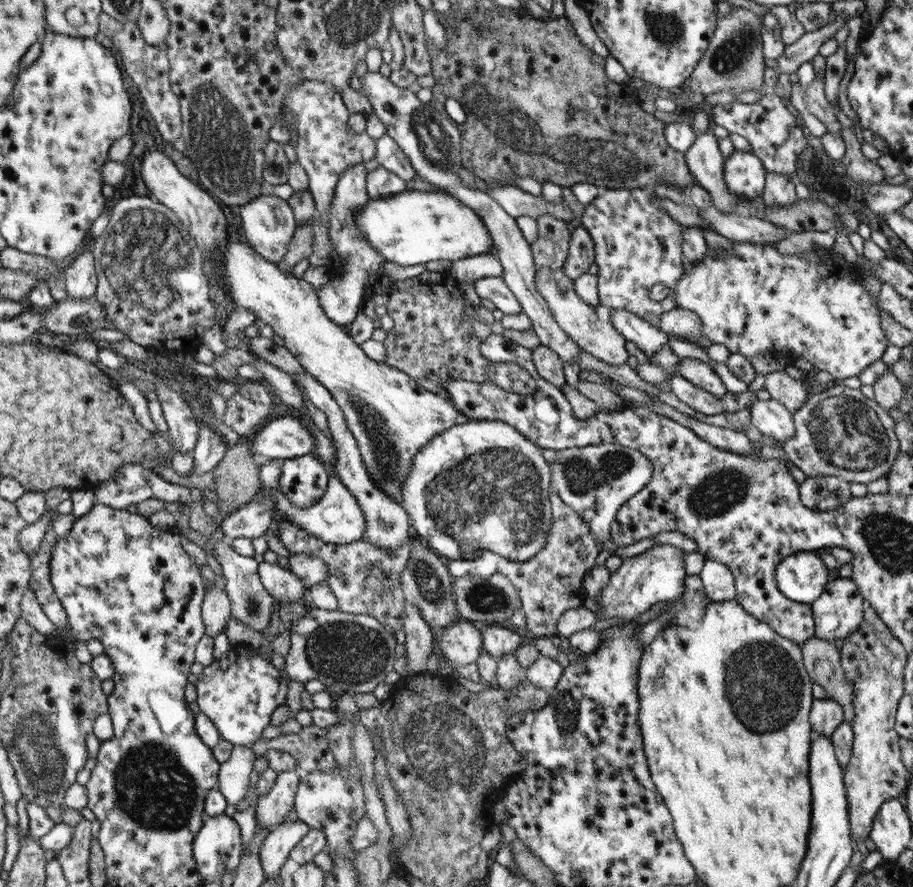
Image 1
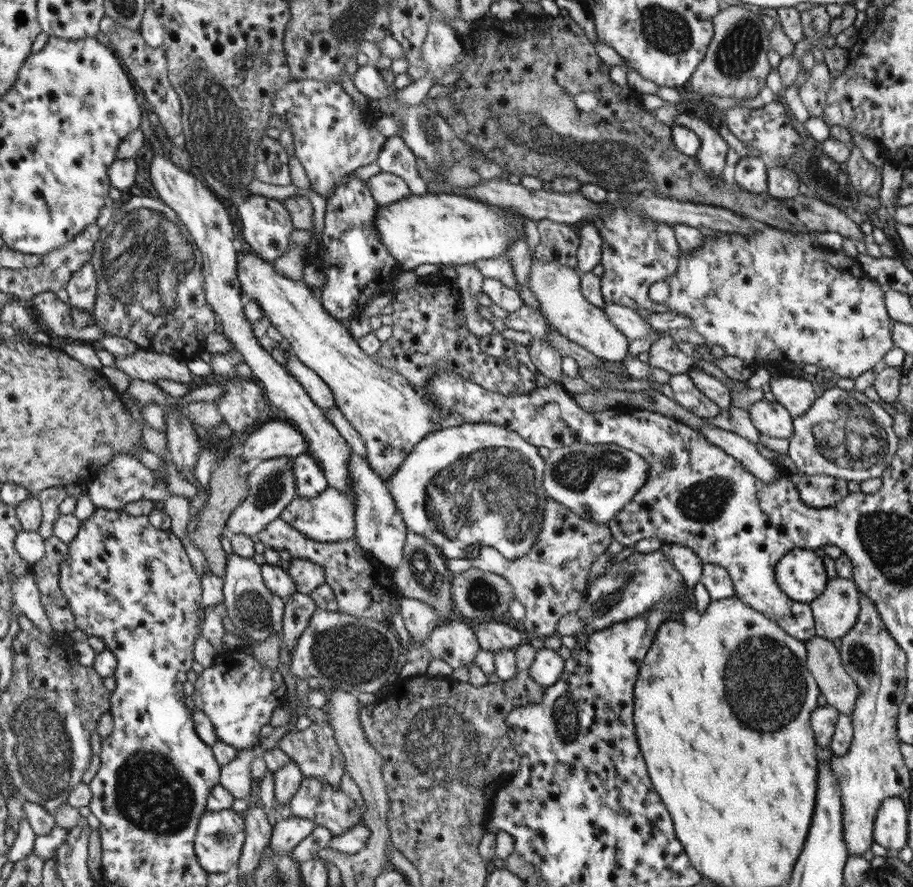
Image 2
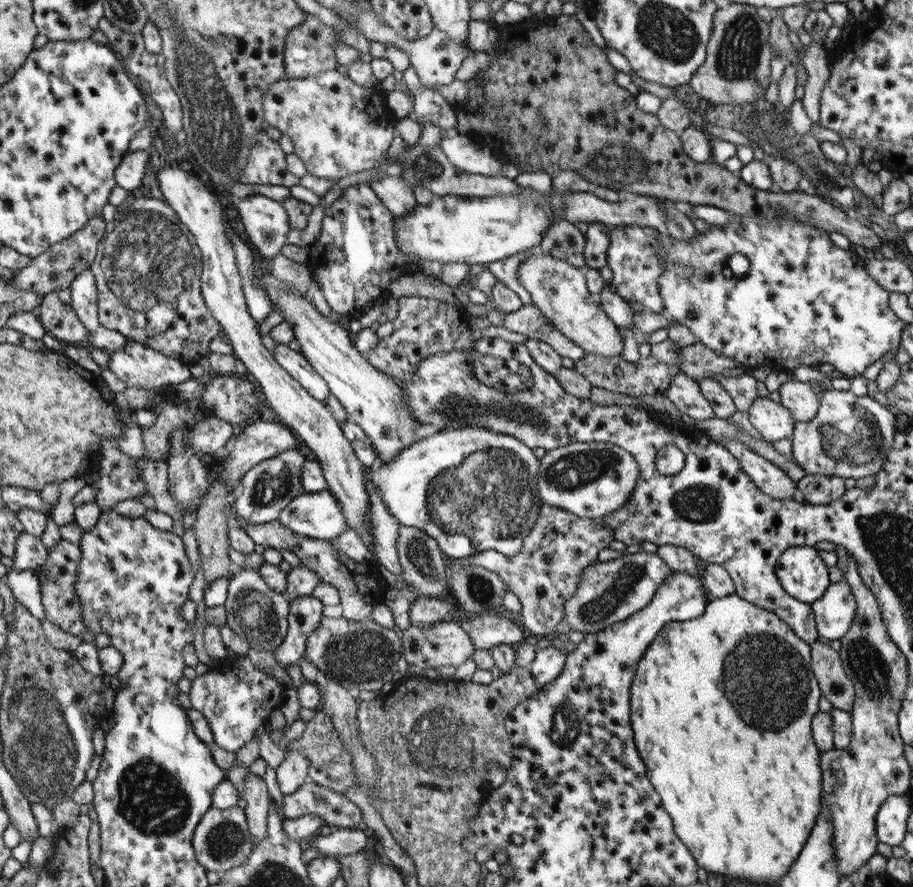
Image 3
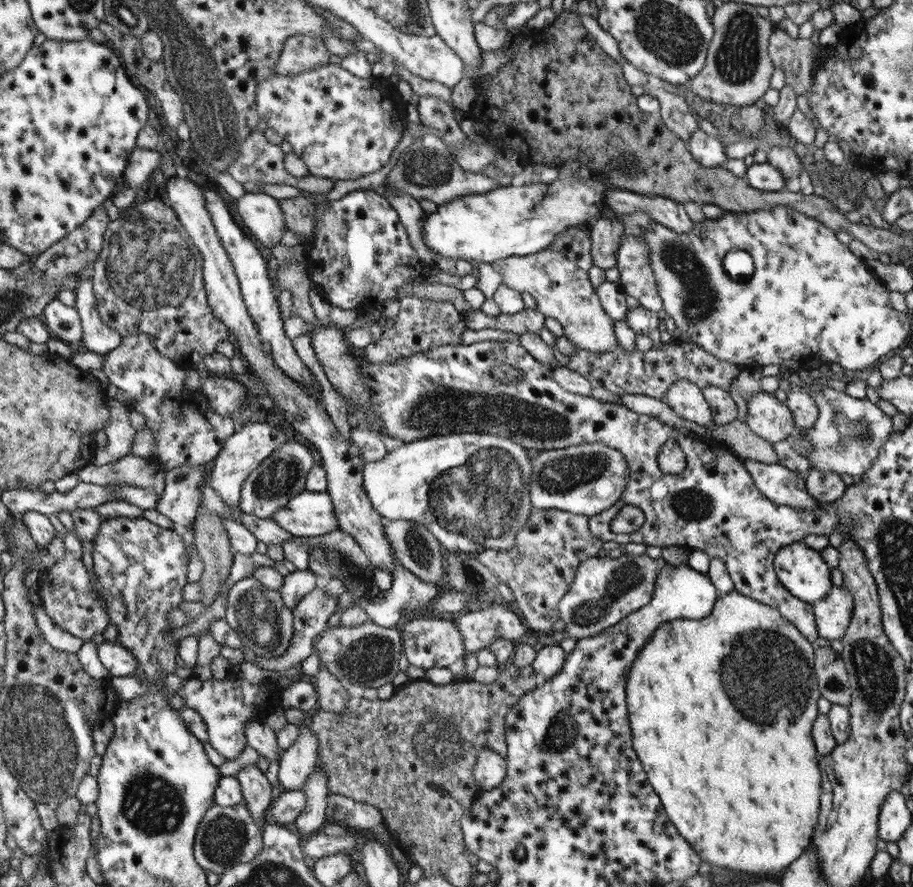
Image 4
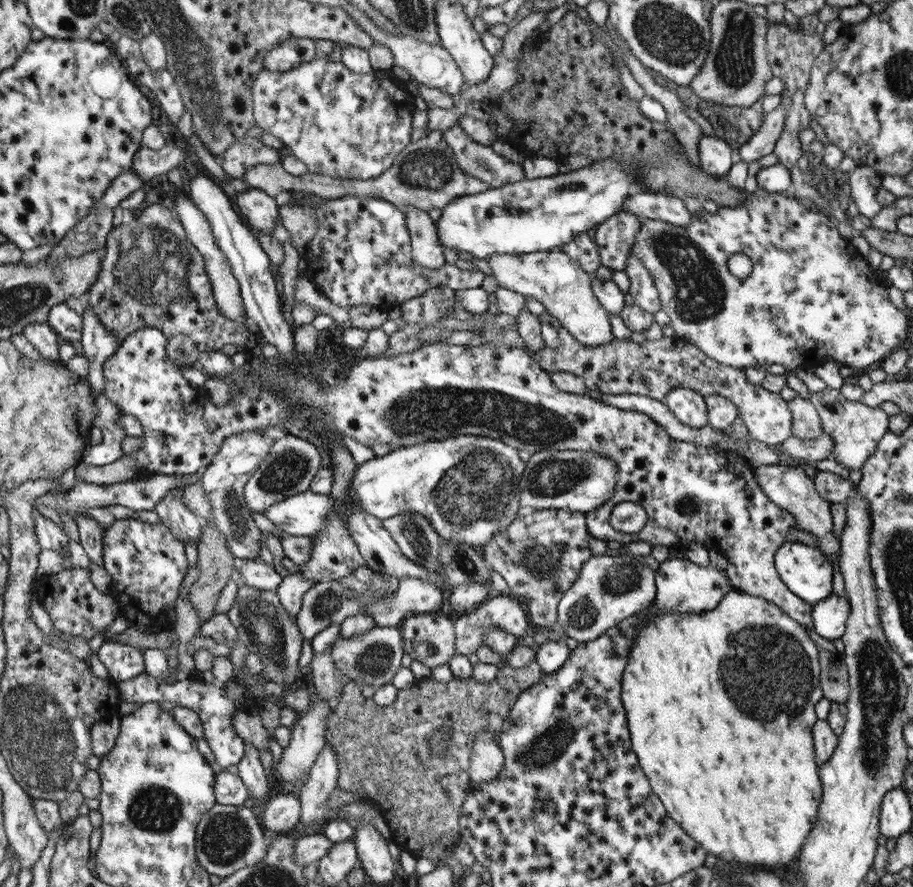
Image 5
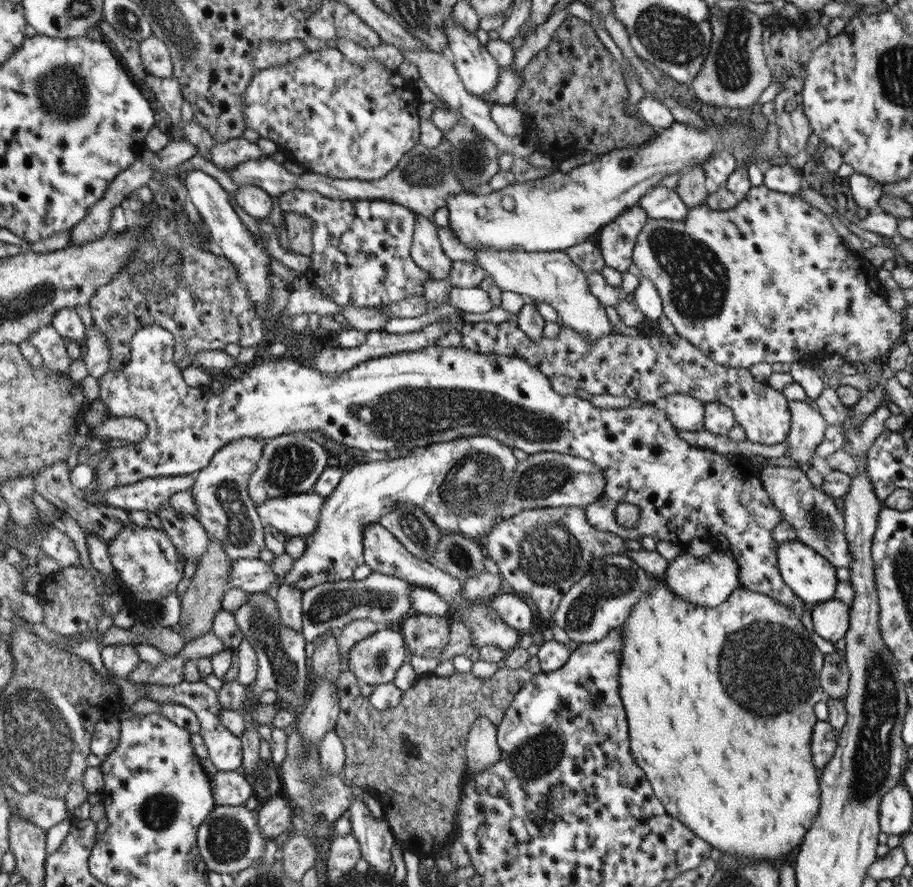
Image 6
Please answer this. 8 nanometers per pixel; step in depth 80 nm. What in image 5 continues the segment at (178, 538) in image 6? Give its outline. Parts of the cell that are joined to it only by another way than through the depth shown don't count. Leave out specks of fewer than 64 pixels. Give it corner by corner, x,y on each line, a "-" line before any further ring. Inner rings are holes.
182,483
177,487
171,488
167,495
158,502
155,511
162,519
162,523
185,544
188,540
192,540
197,544
197,540
201,535
203,520
197,517
183,501
182,493
188,485
188,483

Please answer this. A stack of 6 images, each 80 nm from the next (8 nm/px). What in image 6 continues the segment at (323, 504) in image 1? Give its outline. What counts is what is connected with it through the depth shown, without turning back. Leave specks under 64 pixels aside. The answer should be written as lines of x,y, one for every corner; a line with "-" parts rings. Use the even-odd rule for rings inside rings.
300,493
284,498
271,498
256,504
259,517
288,536
305,538
319,528
326,499
315,493

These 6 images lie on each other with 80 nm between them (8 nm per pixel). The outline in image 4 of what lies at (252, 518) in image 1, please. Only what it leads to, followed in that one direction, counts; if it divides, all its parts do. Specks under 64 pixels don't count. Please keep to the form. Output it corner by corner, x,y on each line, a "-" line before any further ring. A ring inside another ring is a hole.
291,436
284,445
279,446
270,457
263,460
244,482
239,498
240,510
258,518
272,519
275,512
286,506
292,497
307,490
307,477
314,464
316,463
310,449

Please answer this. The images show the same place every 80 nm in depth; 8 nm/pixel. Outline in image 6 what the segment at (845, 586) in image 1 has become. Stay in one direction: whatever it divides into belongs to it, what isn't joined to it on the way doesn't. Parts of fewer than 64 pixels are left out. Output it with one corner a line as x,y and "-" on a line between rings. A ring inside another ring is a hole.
830,599
812,606
813,628
824,640
835,644
845,638
849,627
849,606

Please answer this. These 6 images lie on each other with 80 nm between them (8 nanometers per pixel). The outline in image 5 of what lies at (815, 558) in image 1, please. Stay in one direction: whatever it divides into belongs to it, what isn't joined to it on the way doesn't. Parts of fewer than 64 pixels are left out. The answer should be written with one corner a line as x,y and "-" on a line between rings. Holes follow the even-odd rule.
786,541
775,554
775,567
780,580
798,598
807,603
817,603
828,598
833,593
833,574
835,573
830,561
818,548
801,542

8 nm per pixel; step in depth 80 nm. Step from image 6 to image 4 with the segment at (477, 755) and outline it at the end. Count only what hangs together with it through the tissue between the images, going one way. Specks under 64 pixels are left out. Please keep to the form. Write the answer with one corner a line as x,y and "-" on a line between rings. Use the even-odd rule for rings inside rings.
491,748
480,751
475,767
474,779
483,790
492,790
504,781
507,760

